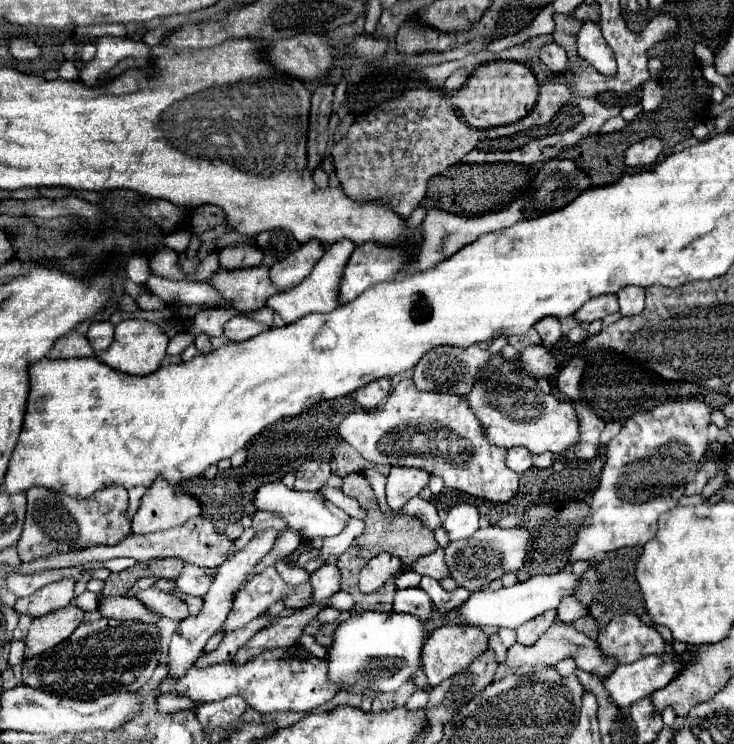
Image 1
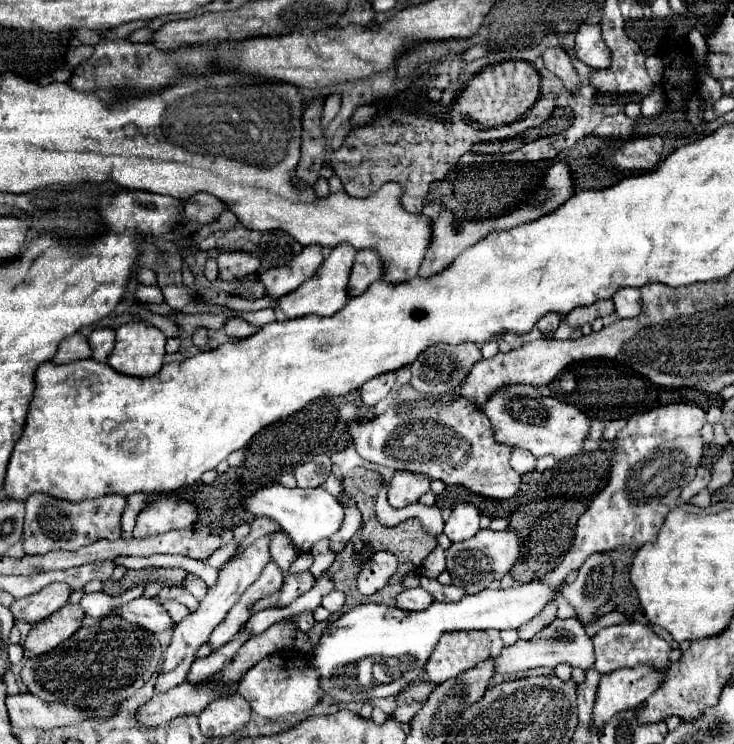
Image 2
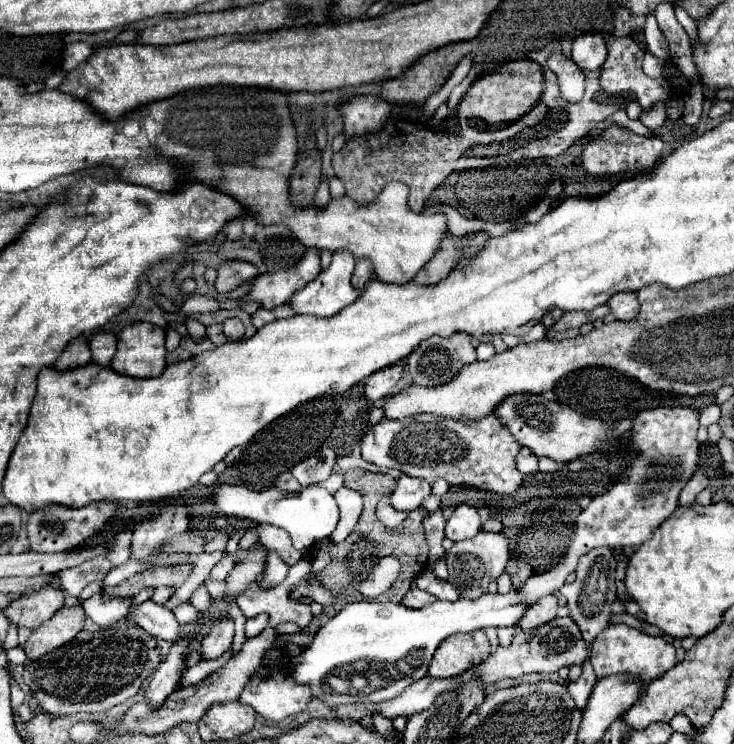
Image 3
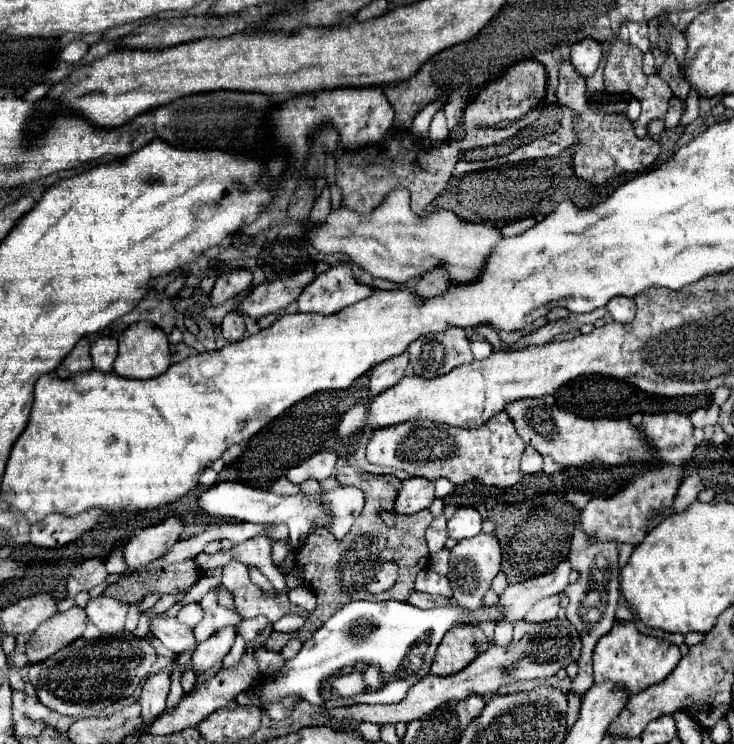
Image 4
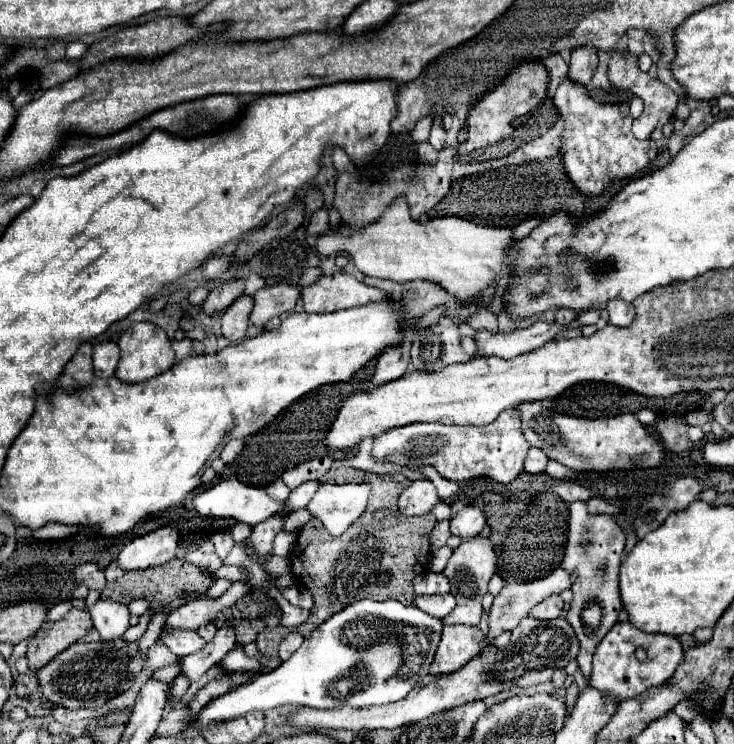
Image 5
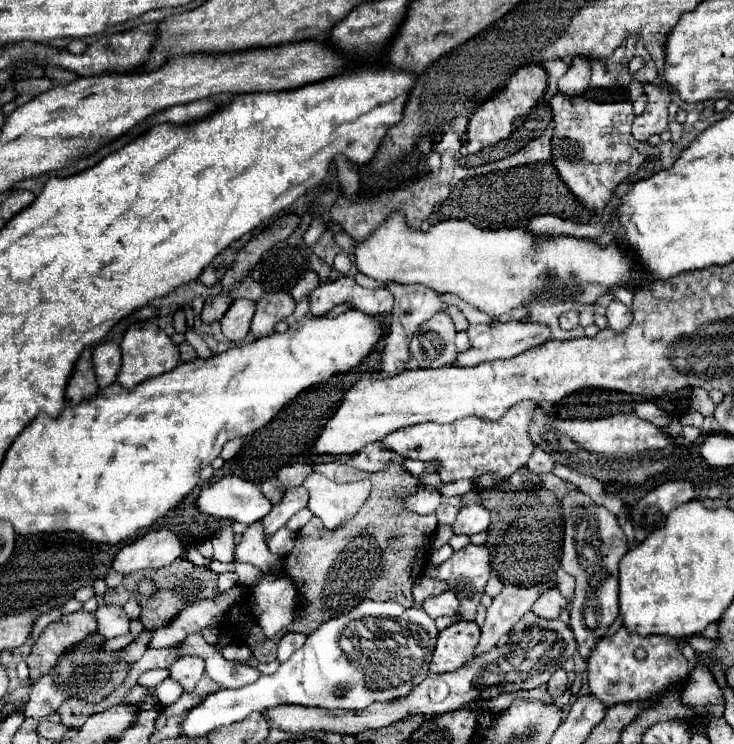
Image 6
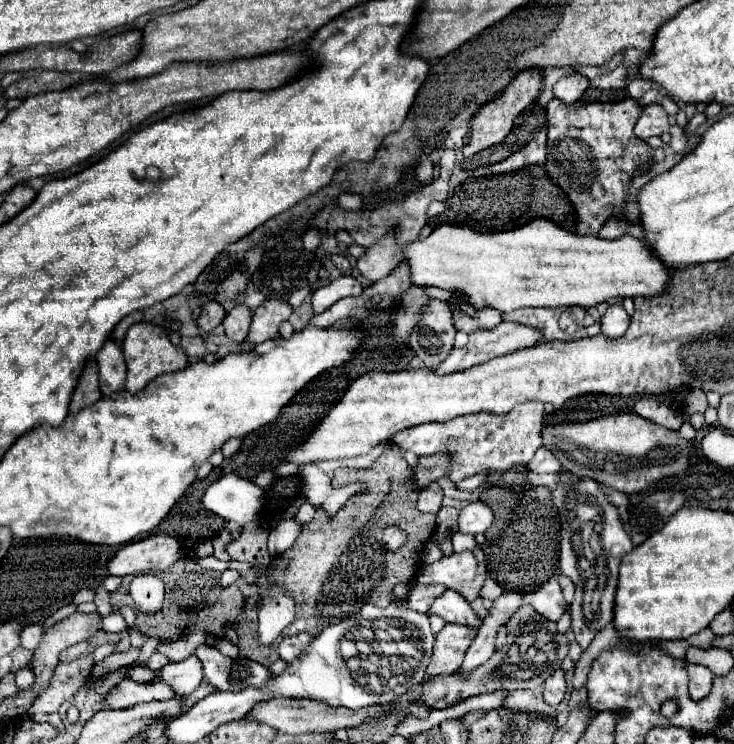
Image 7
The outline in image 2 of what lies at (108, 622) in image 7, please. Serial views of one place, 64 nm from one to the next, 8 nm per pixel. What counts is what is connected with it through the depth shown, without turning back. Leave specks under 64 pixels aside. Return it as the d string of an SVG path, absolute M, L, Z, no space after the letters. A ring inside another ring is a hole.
M140 584L136 588L130 588L128 592L124 592L120 596L108 596L106 592L84 594L82 600L80 600L80 606L82 606L82 610L88 616L92 616L96 620L104 620L108 616L114 616L120 606L132 602L134 598L140 598L142 596L142 590L144 590L144 584Z

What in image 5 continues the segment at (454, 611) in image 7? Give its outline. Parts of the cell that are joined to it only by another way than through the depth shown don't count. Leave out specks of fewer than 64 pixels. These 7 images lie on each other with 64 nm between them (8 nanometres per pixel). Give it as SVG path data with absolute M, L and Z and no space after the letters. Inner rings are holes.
M444 594L444 596L420 596L420 598L414 598L414 606L418 606L420 610L424 610L430 616L444 618L446 614L450 614L454 610L456 598L452 594Z

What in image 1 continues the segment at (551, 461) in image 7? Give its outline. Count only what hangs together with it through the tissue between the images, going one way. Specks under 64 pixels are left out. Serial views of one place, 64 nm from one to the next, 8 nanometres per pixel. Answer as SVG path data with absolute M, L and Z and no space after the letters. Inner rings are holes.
M510 448L508 450L508 458L506 458L508 468L512 468L514 472L522 474L526 470L532 468L532 454L526 448Z

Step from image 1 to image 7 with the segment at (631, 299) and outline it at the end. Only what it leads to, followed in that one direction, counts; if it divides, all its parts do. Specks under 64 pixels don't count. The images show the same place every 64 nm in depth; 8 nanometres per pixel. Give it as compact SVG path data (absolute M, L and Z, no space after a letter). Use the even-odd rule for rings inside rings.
M610 306L602 316L602 334L608 338L622 336L630 326L630 318L622 306Z

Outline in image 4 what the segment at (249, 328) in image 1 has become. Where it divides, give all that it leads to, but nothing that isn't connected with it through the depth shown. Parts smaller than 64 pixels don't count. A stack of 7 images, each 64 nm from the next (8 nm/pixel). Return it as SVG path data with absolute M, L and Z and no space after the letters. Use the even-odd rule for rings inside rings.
M230 310L222 324L220 324L220 332L222 336L228 340L228 342L238 342L244 338L244 332L246 332L246 324L244 324L244 318L242 318L242 312L240 310Z

